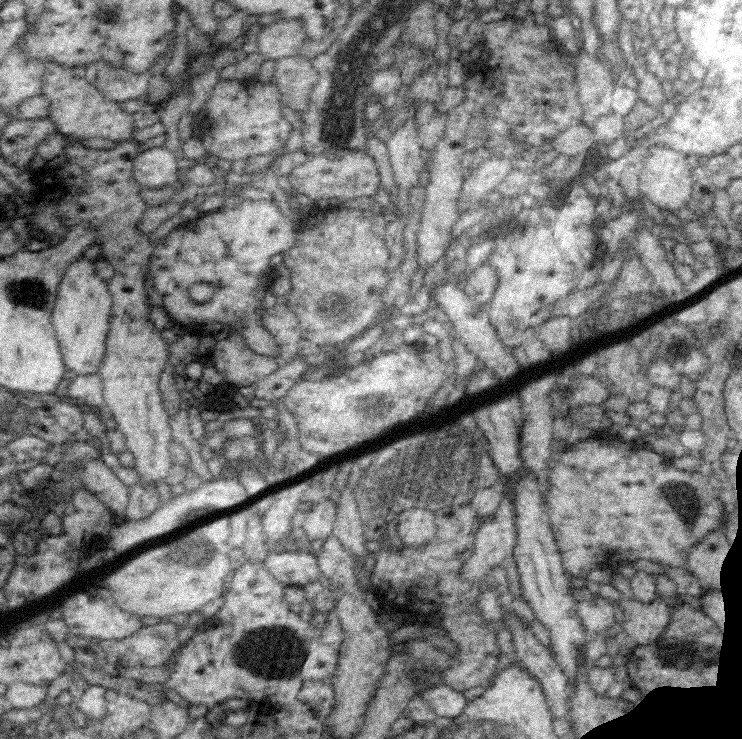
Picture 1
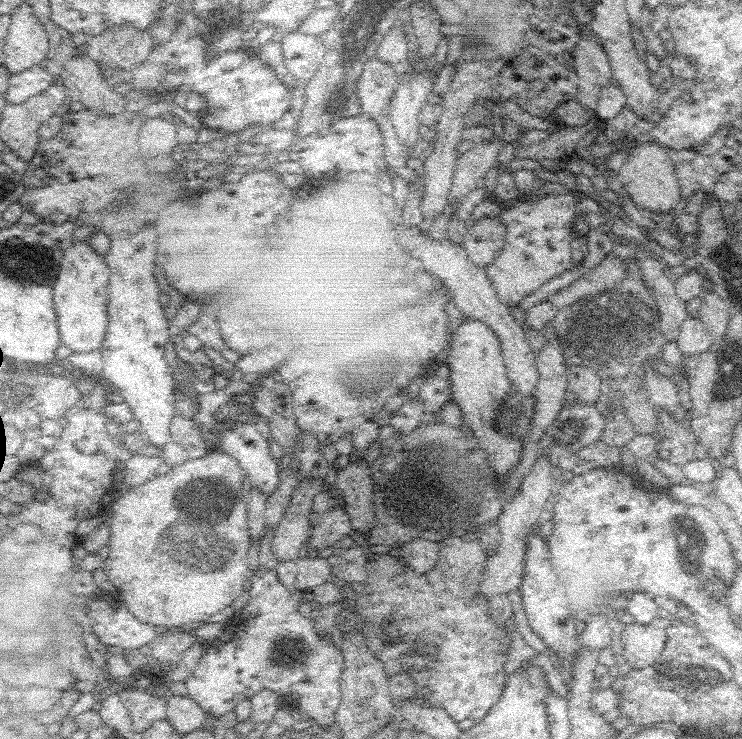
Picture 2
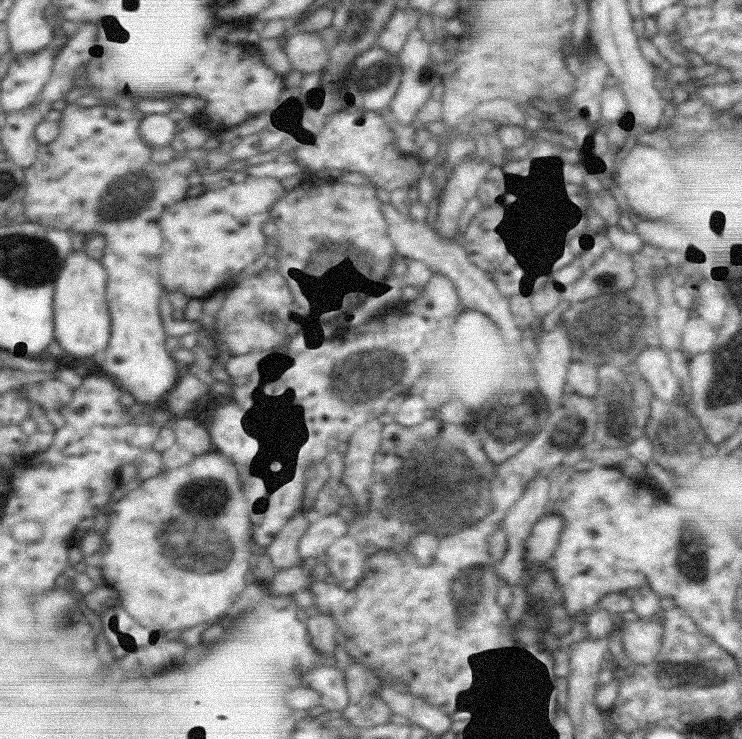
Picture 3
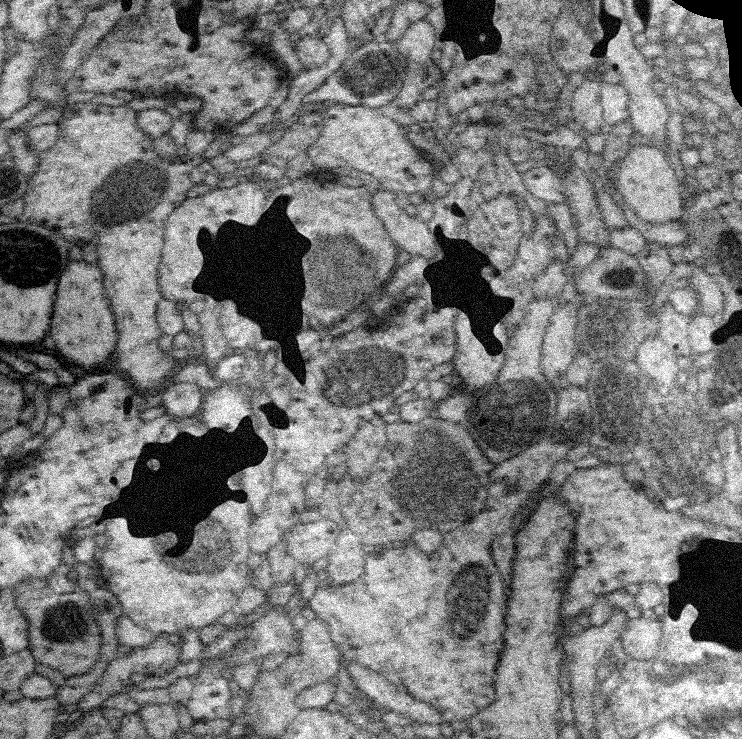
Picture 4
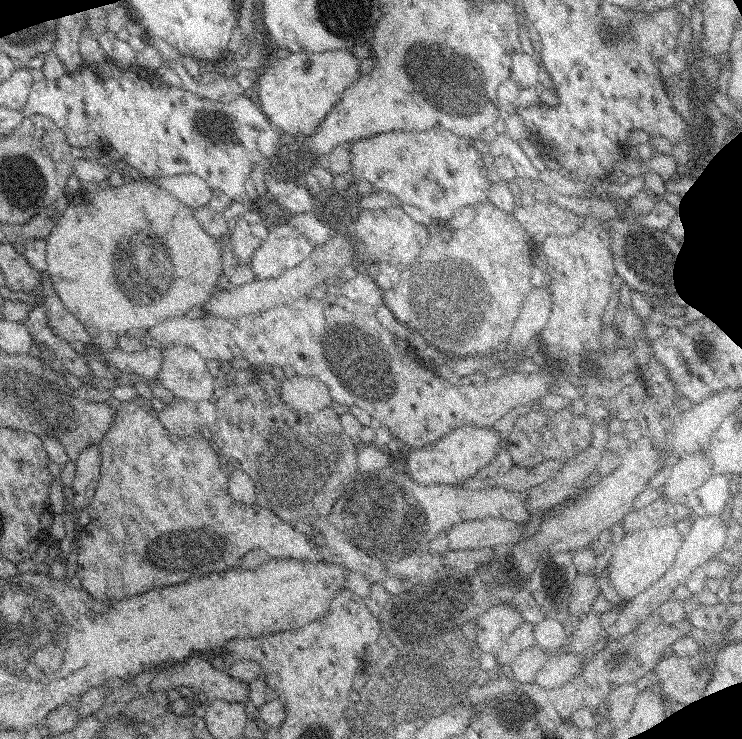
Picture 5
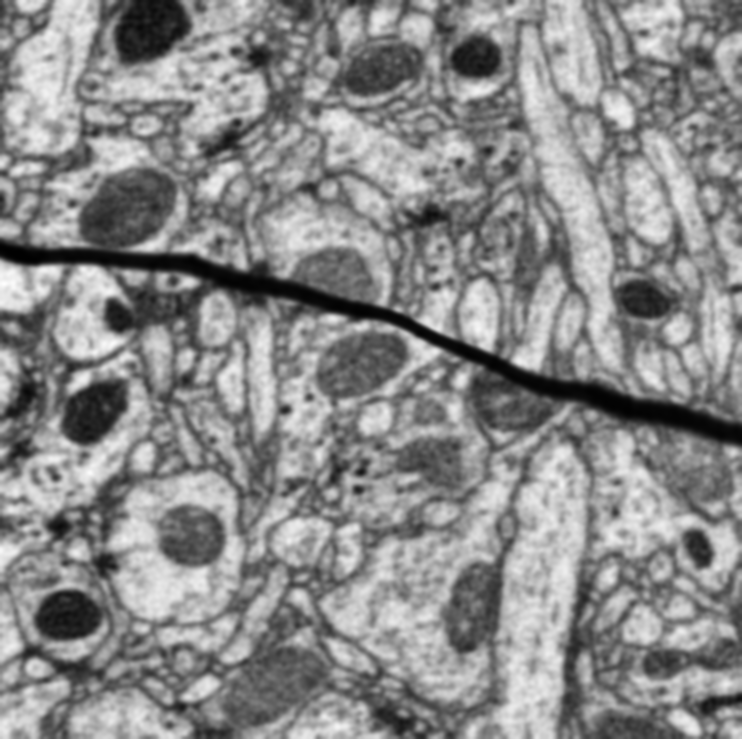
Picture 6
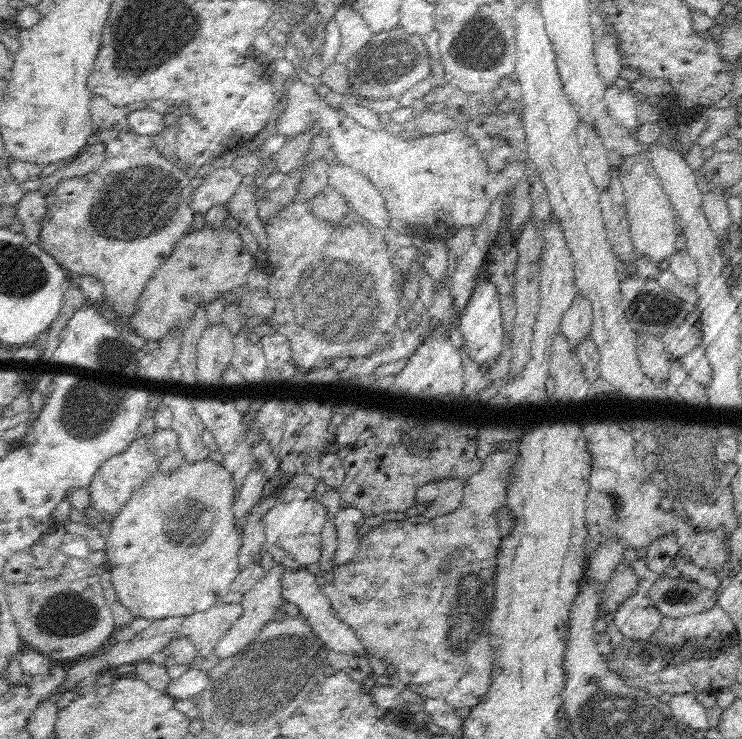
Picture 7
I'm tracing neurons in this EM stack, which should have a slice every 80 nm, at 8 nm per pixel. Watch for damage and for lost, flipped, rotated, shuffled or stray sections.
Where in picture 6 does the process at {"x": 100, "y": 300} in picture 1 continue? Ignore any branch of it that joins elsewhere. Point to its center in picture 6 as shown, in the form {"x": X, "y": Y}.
{"x": 94, "y": 319}

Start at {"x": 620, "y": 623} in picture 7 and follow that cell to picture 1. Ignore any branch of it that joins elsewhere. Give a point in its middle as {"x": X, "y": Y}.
{"x": 644, "y": 623}

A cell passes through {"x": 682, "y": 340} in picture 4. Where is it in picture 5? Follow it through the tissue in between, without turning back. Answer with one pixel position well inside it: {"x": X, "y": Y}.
{"x": 522, "y": 639}

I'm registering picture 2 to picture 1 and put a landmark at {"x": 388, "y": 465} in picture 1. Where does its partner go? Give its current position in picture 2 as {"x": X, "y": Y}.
{"x": 405, "y": 469}

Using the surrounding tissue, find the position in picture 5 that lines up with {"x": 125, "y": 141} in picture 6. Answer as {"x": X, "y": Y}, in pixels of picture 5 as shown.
{"x": 507, "y": 53}

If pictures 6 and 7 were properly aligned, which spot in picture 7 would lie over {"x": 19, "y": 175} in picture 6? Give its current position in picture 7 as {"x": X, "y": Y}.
{"x": 23, "y": 172}

